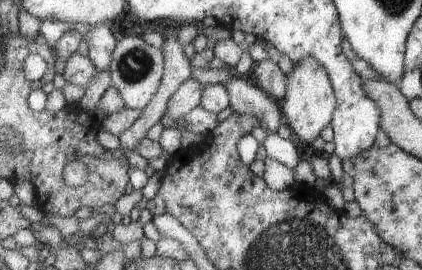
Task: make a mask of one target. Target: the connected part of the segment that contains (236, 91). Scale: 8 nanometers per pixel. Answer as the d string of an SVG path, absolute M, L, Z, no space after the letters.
M236 74L227 80L225 86L230 94L233 112L258 118L269 135L276 133L286 122L281 102L260 86L245 80L245 77Z

